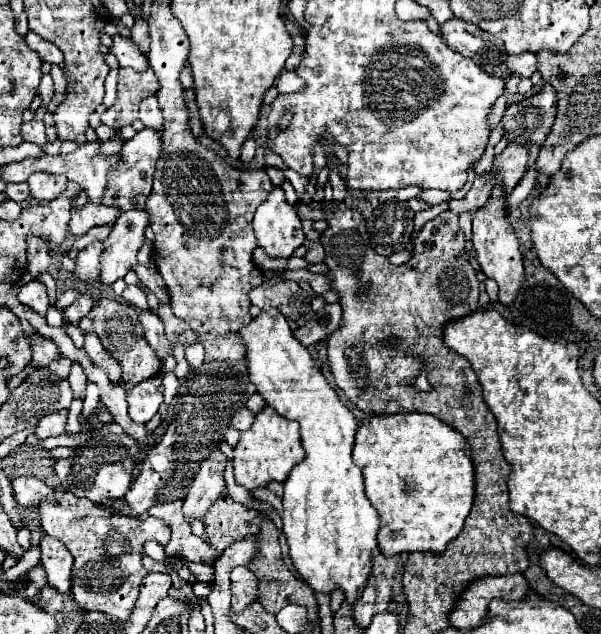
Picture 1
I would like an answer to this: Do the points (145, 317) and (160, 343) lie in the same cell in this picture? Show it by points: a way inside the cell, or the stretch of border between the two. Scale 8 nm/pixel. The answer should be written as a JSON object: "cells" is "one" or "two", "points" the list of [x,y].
{"cells":"one","points":[[158,344]]}

